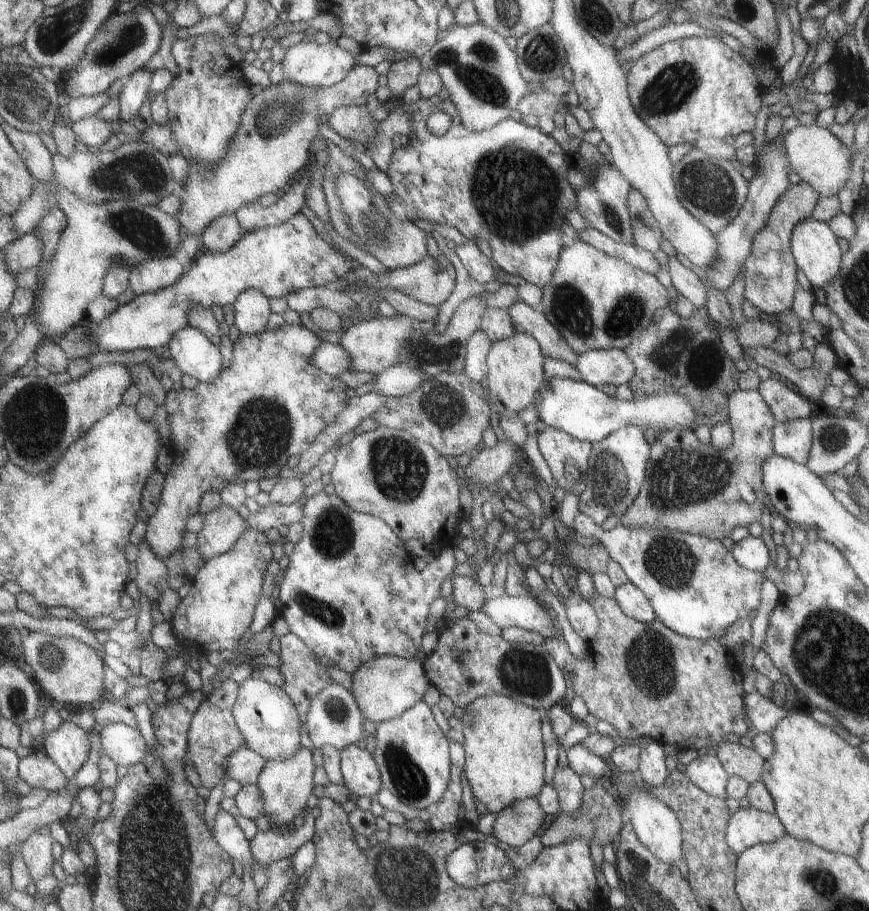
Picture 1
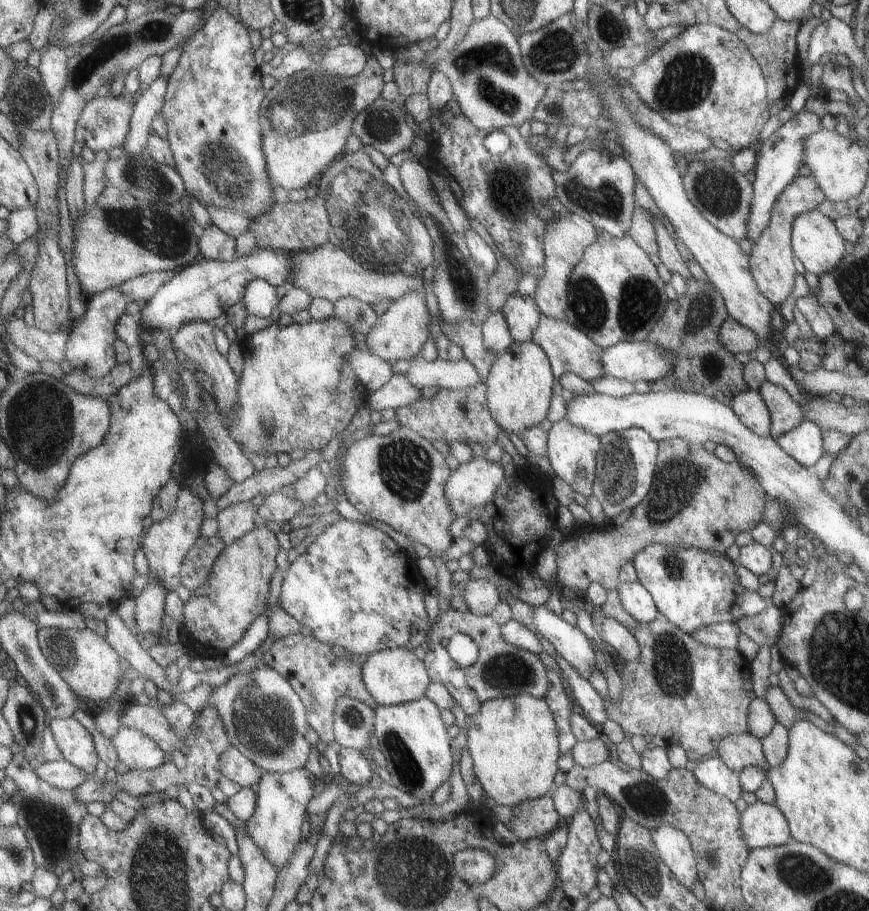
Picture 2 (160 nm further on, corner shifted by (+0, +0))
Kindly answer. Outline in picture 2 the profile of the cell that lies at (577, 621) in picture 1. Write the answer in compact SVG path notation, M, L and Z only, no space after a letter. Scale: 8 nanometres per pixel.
M583 605L584 609L591 617L591 624L598 635L603 639L605 645L611 646L612 652L621 656L623 660L629 662L639 658L639 645L635 637L616 620L603 616L598 608L590 605Z

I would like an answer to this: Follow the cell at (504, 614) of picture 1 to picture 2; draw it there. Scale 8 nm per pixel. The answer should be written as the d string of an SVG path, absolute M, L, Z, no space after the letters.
M542 605L531 607L531 622L535 630L572 666L583 680L595 670L595 648L575 626L567 624Z

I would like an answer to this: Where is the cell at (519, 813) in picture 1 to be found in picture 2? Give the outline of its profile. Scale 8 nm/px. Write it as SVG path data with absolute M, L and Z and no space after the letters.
M549 794L514 804L511 810L513 813L511 832L523 841L550 834L559 824L559 813Z

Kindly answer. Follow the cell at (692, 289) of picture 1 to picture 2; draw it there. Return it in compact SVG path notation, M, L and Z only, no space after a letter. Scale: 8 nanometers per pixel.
M650 213L649 216L651 216L650 222L653 225L655 240L658 246L656 254L659 257L659 260L671 274L677 273L687 282L688 278L692 277L692 274L689 272L687 265L681 258L672 237L669 235L669 232L667 232L665 227L663 227L659 221L654 219Z

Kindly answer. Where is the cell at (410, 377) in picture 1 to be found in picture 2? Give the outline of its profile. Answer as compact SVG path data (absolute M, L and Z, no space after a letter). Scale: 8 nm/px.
M420 355L413 359L407 371L401 375L420 389L427 386L466 389L485 383L478 368L467 359L449 361L437 358L432 362L425 362Z

